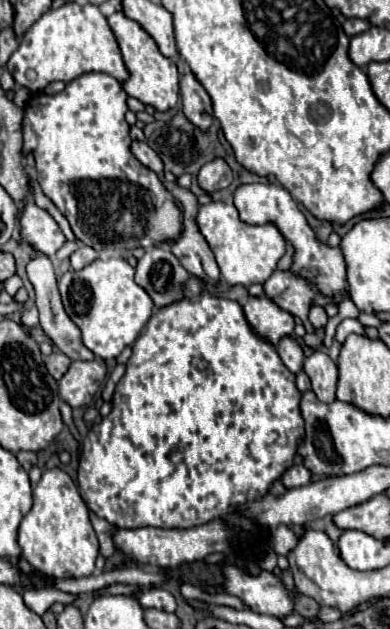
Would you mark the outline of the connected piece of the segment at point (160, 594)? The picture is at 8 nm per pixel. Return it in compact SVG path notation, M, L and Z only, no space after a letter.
M151 587L151 589L147 589L145 593L141 593L139 603L141 603L143 607L163 609L163 611L169 611L169 613L173 613L175 607L177 607L173 593L169 593L169 591L163 589L163 587Z

